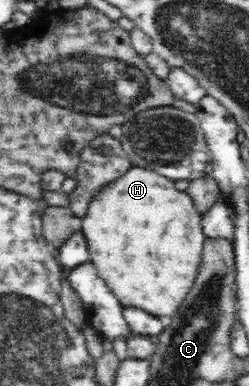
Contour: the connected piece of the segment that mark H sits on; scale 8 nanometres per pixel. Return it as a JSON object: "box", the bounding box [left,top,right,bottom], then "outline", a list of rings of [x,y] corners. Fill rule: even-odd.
{"box":[80,166,206,321],"outline":[[[132,166],[92,195],[86,213],[81,217],[80,233],[86,240],[91,263],[108,289],[120,299],[120,304],[142,309],[168,321],[177,314],[199,272],[206,241],[201,216],[189,194],[176,189],[174,180],[150,169]]]}

